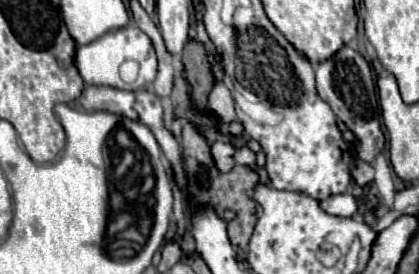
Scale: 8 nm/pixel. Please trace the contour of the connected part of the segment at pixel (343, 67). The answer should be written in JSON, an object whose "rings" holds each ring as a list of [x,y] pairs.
{"rings":[[[343,47],[343,51],[335,55],[335,59],[329,59],[327,63],[319,63],[315,67],[315,75],[317,75],[319,97],[331,105],[333,113],[359,139],[359,147],[357,147],[359,159],[373,163],[373,159],[385,151],[385,135],[381,129],[381,111],[375,95],[375,85],[371,79],[369,63],[361,57],[361,53],[353,51],[351,47]]]}

